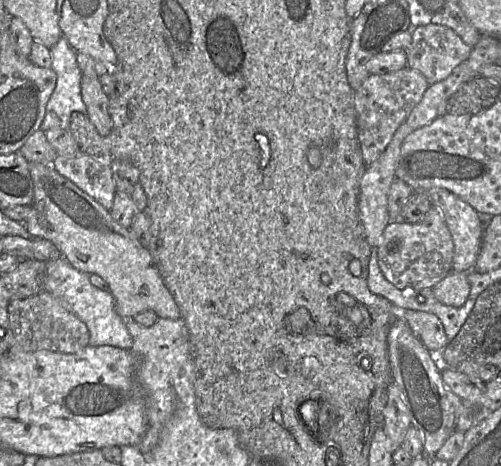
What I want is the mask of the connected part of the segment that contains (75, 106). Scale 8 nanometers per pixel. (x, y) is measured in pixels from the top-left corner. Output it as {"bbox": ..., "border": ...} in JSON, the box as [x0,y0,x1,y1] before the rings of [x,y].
{"bbox":[41,37,87,131],"border":[[[65,37],[50,49],[52,66],[57,76],[56,86],[51,94],[45,111],[41,131],[64,129],[68,131],[70,116],[73,112],[86,114],[87,109],[82,100],[82,73],[77,64],[77,53]]]}

